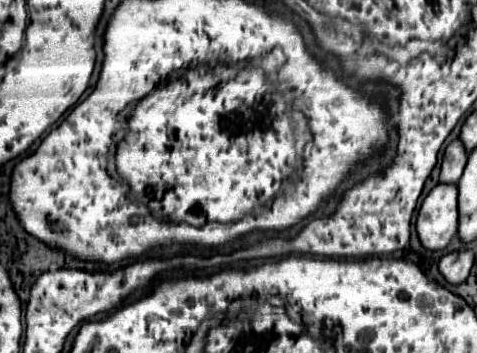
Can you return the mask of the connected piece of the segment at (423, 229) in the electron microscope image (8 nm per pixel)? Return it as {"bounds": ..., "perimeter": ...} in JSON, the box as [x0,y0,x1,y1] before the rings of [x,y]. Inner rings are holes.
{"bounds":[416,184,458,250],"perimeter":[[[438,184],[424,198],[418,212],[416,232],[428,250],[442,250],[458,232],[458,188]]]}

